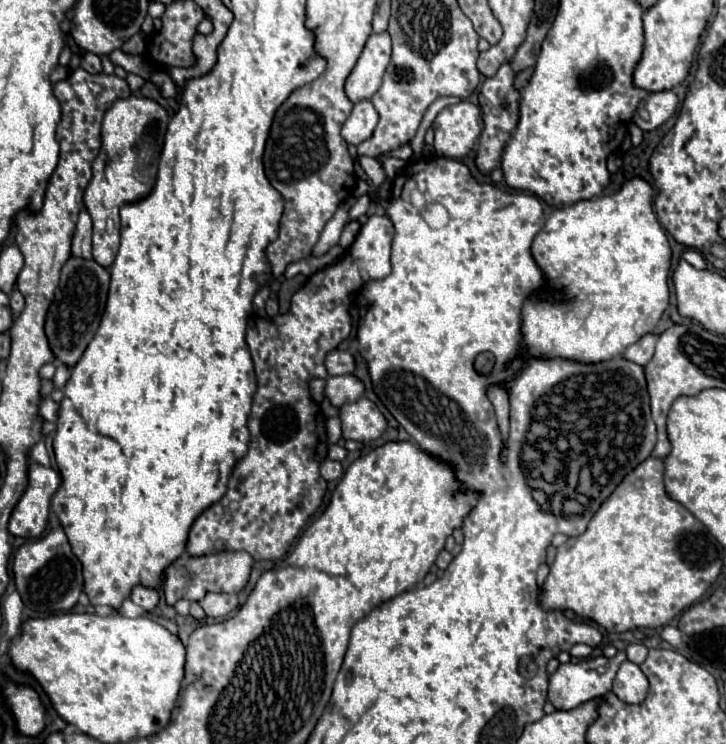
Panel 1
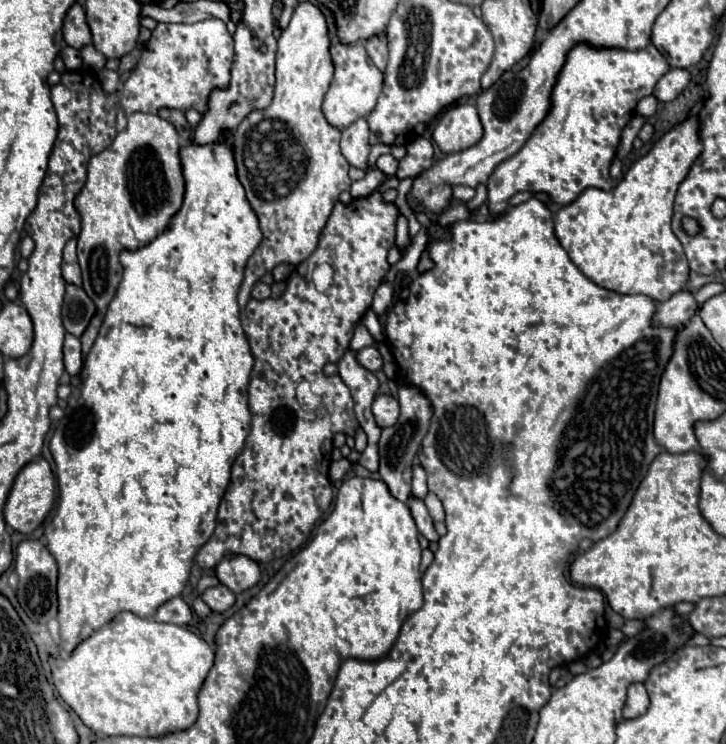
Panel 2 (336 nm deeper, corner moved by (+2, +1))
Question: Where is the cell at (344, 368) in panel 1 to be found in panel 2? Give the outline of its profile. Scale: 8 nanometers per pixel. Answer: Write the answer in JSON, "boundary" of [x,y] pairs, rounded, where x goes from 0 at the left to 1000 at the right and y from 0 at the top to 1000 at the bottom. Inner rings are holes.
{"boundary":[[[508,464],[508,466],[497,469],[497,472],[492,474],[492,483],[494,483],[494,488],[497,488],[503,496],[508,496],[508,499],[519,499],[519,496],[525,496],[525,491],[528,491],[525,474],[519,472],[517,464]]]}

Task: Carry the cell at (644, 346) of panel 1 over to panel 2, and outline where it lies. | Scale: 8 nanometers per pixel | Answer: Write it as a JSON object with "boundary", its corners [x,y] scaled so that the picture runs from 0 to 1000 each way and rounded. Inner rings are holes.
{"boundary":[[[949,388],[930,394],[924,402],[913,405],[905,410],[905,421],[899,426],[902,437],[913,440],[927,440],[927,437],[941,437],[952,431],[952,426],[960,421],[963,410]]]}

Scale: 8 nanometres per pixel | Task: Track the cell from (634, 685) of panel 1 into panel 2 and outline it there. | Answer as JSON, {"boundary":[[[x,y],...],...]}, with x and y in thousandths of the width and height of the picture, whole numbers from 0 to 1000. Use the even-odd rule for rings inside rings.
{"boundary":[[[886,918],[869,921],[866,931],[864,931],[864,945],[861,945],[861,953],[858,953],[858,964],[861,966],[883,964],[883,961],[891,958],[891,950],[894,950],[894,937],[891,937],[891,929],[888,929]]]}

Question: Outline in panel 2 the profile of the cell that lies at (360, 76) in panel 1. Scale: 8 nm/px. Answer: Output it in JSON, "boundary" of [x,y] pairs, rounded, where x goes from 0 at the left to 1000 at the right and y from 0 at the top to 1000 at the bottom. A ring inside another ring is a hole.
{"boundary":[[[492,55],[492,60],[481,60],[481,63],[461,58],[461,60],[456,60],[453,71],[456,71],[456,82],[461,90],[461,101],[459,101],[453,122],[448,125],[442,147],[445,147],[450,165],[464,171],[467,176],[472,176],[494,157],[506,160],[508,152],[517,147],[519,130],[528,117],[528,98],[514,87],[514,82],[508,82],[508,74],[497,55]]]}

